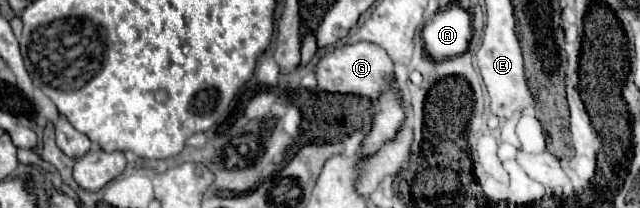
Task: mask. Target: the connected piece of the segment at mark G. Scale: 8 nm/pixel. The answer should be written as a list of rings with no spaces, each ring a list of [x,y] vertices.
[[[357,42],[357,44],[345,44],[335,46],[333,50],[325,52],[315,68],[315,76],[319,82],[319,88],[325,92],[337,92],[337,94],[361,94],[375,98],[379,96],[379,88],[387,84],[387,80],[393,80],[393,62],[387,56],[387,52],[371,42]]]

